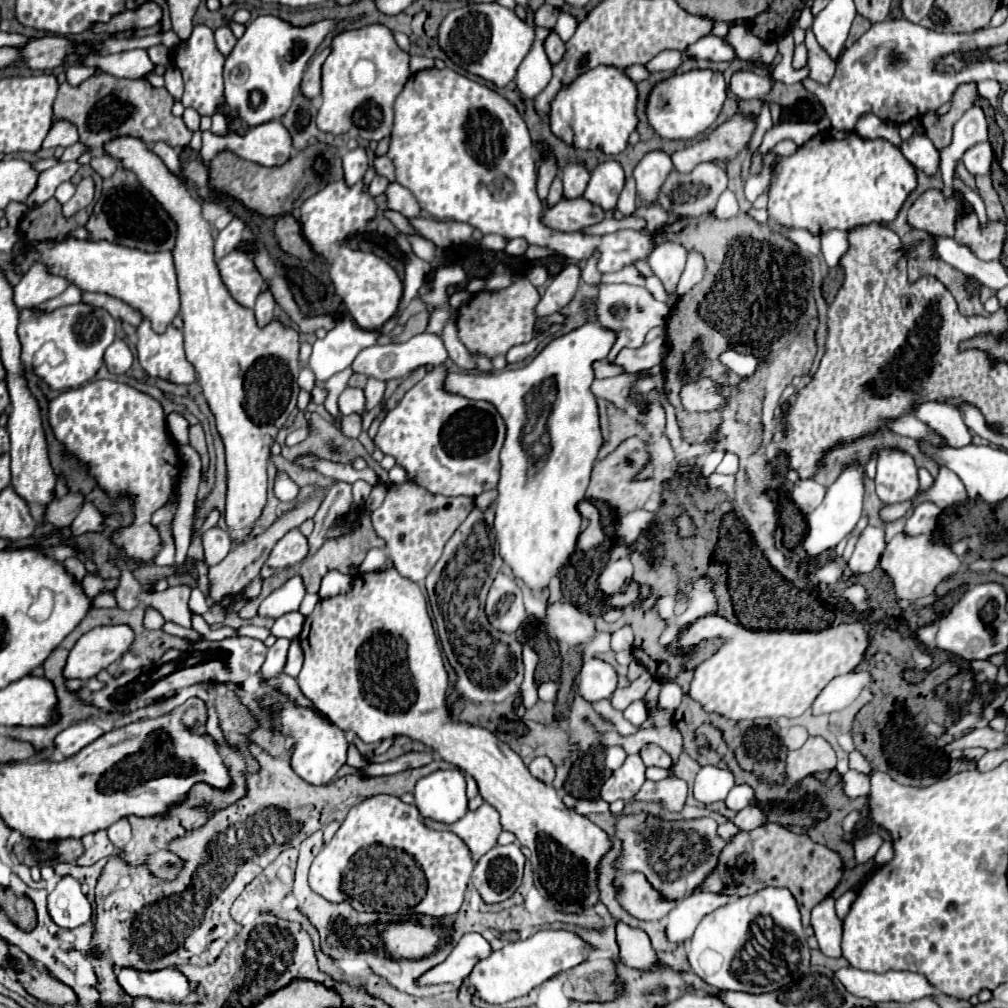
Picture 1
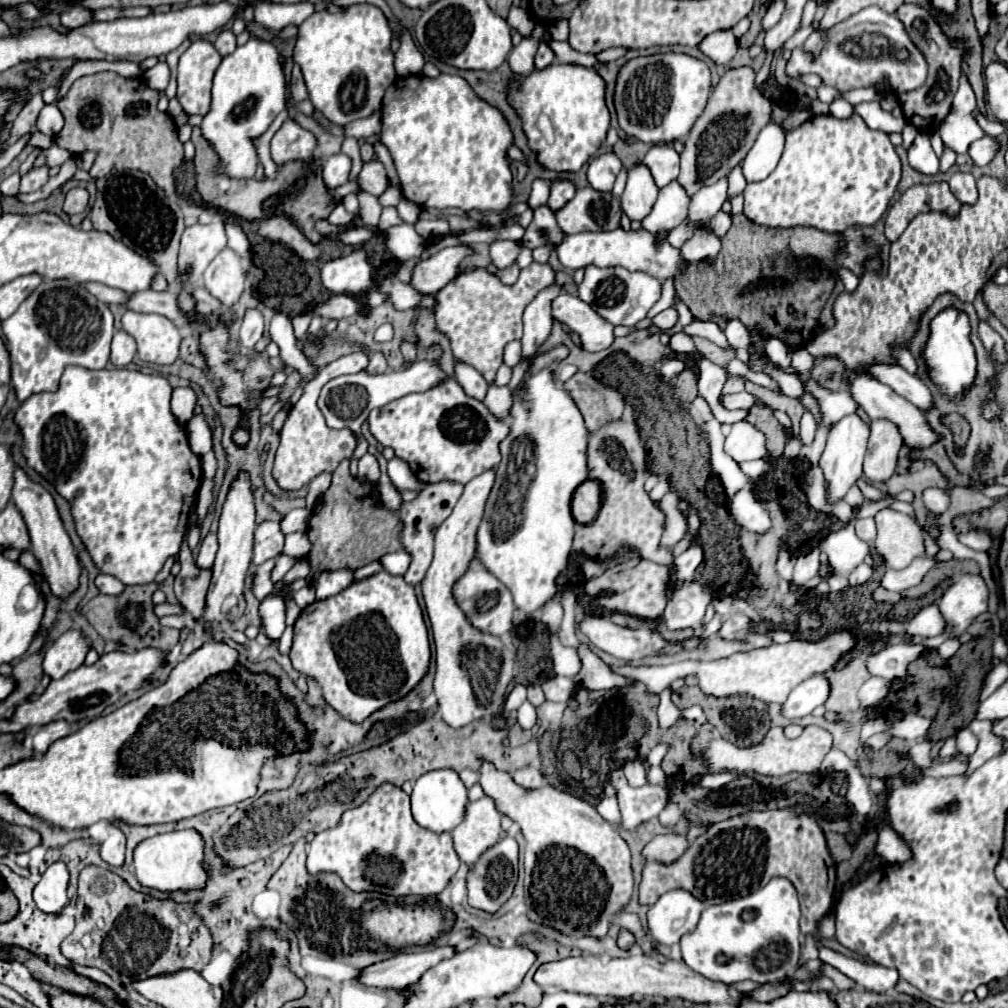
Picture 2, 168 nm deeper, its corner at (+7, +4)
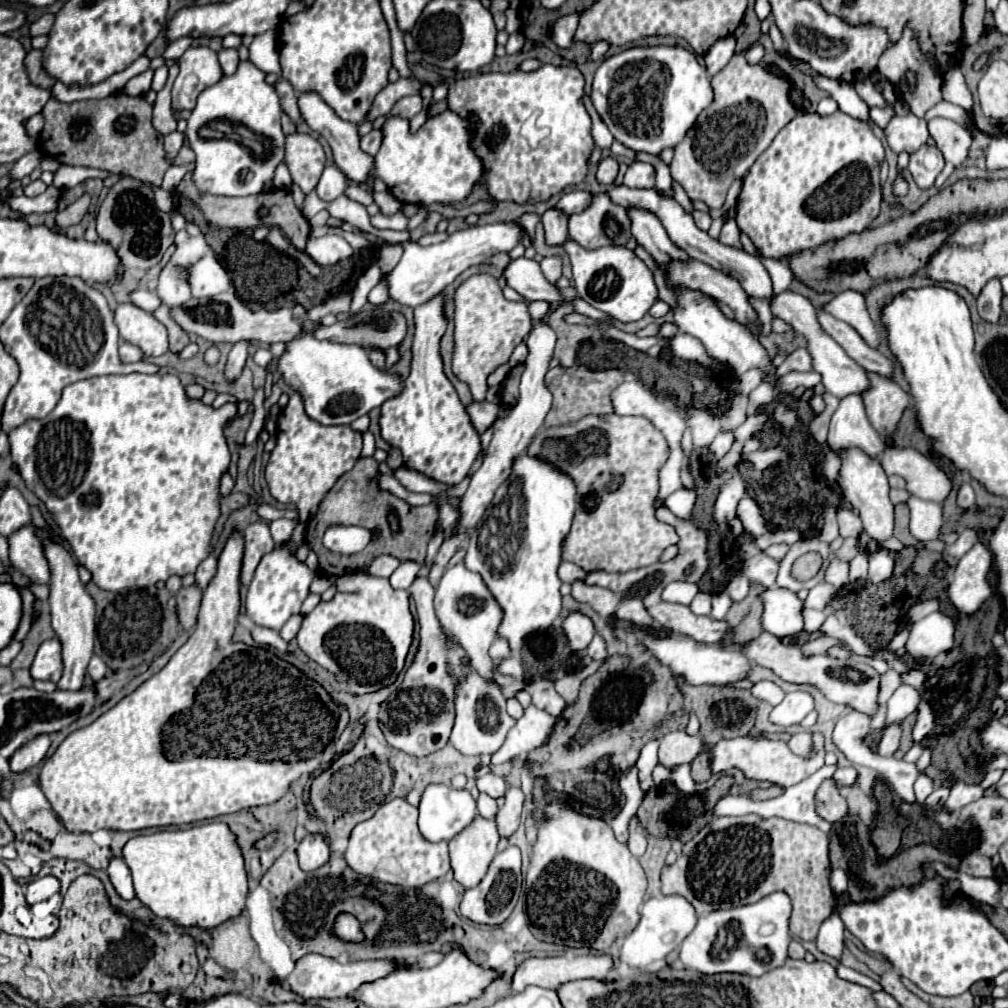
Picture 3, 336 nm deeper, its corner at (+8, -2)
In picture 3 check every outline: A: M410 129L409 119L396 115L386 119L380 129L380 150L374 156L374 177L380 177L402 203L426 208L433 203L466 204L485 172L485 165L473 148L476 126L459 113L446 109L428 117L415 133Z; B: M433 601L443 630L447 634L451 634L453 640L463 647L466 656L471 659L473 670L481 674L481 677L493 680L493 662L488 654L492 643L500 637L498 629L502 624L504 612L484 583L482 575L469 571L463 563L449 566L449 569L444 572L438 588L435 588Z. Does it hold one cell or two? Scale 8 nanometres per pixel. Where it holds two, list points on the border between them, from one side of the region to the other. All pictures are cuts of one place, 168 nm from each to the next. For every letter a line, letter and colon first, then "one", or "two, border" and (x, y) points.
A: one
B: one

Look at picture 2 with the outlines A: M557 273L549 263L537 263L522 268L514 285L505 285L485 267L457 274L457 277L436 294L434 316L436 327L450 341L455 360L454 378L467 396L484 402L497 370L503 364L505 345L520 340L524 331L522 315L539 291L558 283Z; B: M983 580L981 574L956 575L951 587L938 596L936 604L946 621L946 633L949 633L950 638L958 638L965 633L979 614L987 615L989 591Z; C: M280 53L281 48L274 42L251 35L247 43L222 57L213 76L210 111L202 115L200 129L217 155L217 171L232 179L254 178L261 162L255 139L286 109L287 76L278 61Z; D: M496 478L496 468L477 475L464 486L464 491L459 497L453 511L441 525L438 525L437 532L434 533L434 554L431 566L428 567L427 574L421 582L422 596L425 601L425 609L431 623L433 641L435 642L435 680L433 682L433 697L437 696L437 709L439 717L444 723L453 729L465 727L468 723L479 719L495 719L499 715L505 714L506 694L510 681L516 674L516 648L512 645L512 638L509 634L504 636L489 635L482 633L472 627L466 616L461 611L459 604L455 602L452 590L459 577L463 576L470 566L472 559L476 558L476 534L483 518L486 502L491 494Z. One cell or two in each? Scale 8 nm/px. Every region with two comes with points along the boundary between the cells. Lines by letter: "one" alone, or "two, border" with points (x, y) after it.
A: two, border (455, 361), (460, 359), (468, 363), (489, 384)
B: one
C: one
D: one

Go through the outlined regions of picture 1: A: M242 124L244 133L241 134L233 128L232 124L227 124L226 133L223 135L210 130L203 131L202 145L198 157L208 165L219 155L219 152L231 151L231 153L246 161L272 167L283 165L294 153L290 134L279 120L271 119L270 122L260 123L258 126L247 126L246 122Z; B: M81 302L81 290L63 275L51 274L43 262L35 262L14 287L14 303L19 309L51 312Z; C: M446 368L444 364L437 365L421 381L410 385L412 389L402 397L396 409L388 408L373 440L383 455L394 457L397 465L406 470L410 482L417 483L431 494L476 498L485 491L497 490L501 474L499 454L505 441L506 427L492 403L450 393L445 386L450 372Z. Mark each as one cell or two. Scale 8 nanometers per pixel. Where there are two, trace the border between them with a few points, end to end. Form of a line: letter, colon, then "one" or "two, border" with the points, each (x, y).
A: one
B: two, border (71, 284), (60, 294), (47, 298), (31, 308)
C: one

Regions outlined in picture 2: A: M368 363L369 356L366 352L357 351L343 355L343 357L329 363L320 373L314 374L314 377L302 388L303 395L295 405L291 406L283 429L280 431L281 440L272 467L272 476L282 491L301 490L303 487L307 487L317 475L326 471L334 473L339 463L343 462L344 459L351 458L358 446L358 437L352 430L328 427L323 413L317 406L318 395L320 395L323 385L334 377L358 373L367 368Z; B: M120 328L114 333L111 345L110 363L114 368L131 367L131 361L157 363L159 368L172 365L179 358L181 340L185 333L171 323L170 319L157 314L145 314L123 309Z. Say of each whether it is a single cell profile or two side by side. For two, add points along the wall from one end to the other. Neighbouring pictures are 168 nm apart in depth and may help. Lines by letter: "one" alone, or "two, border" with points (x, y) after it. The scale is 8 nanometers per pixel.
A: one
B: two, border (120, 328), (125, 330), (134, 339), (136, 345), (135, 355), (137, 358)

